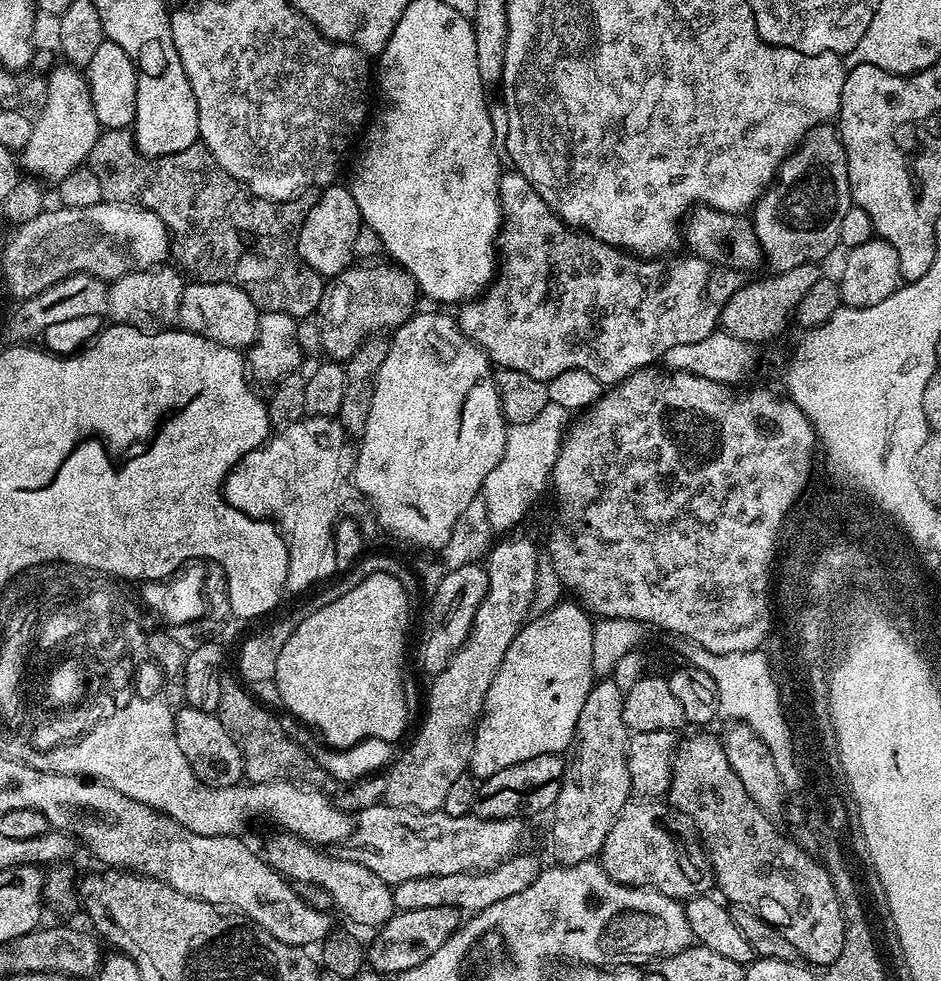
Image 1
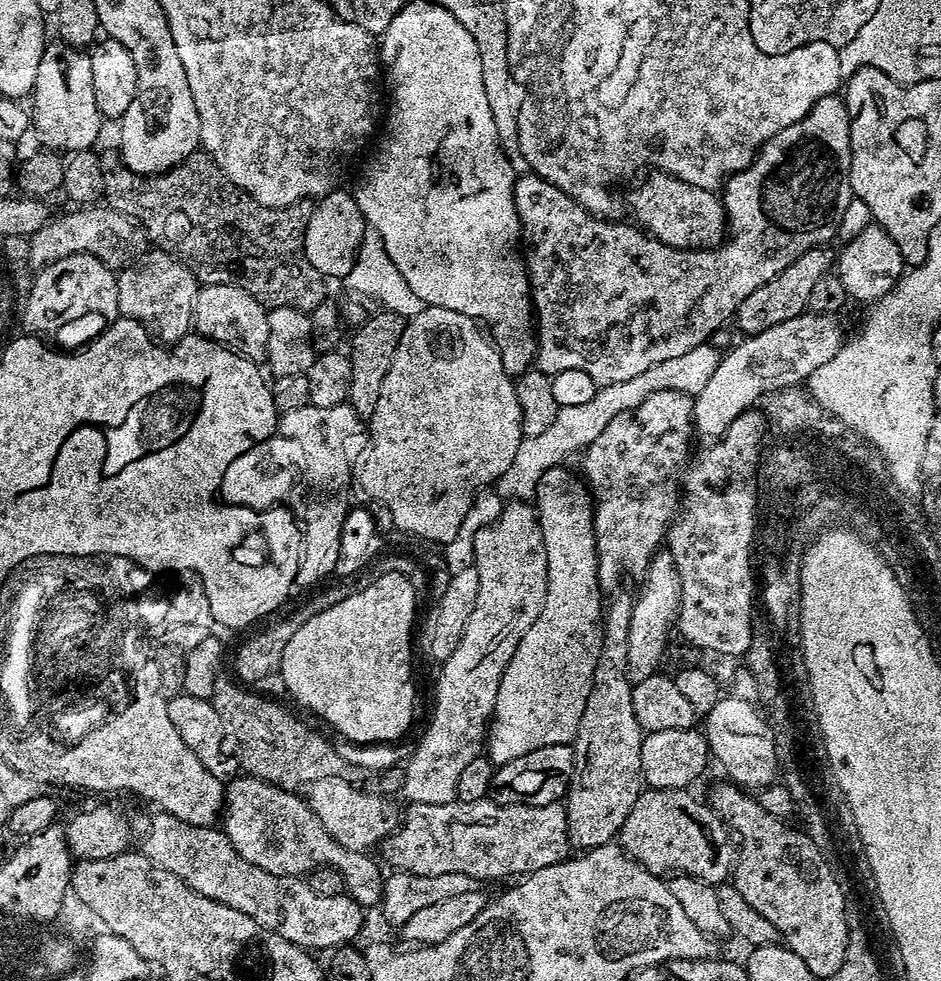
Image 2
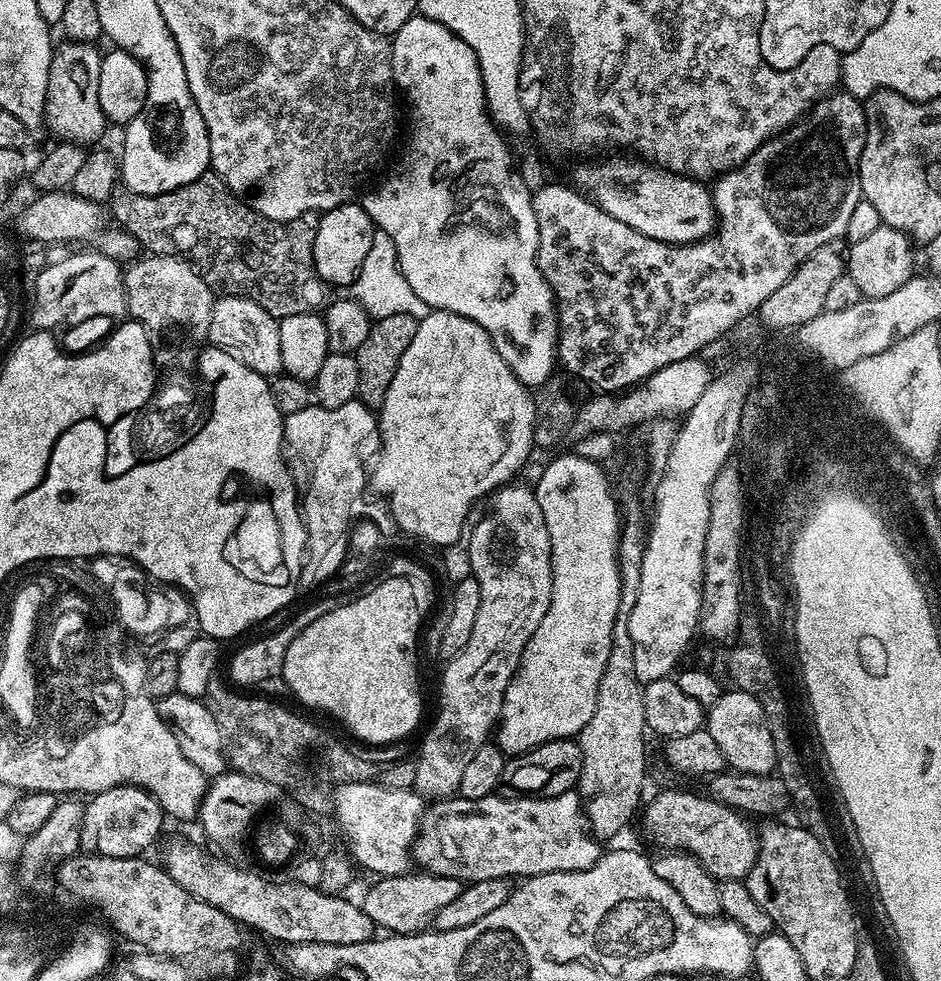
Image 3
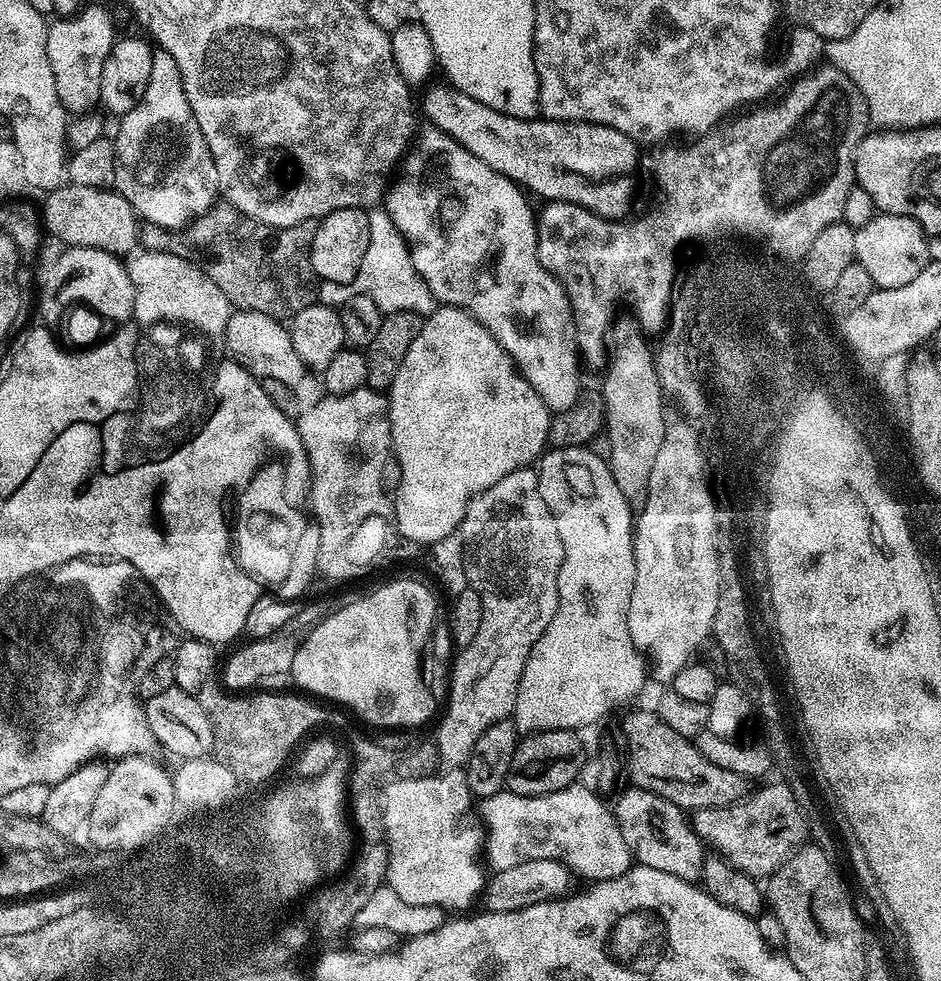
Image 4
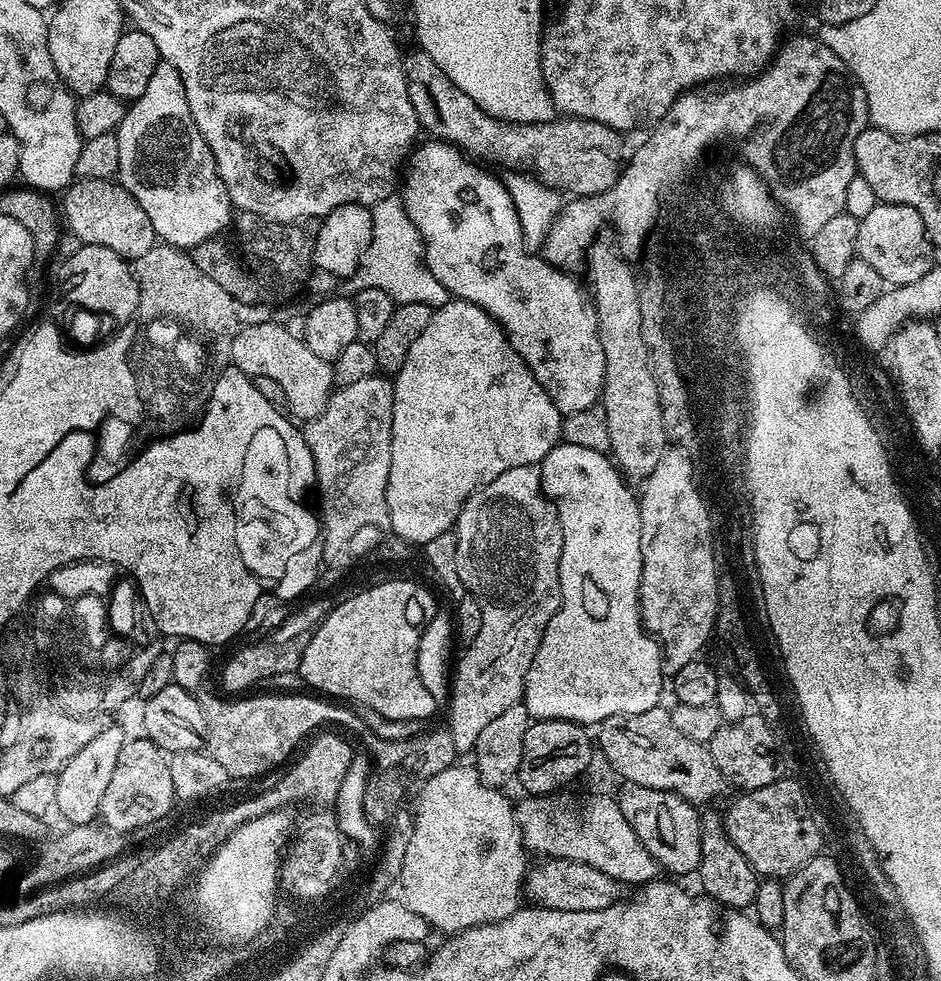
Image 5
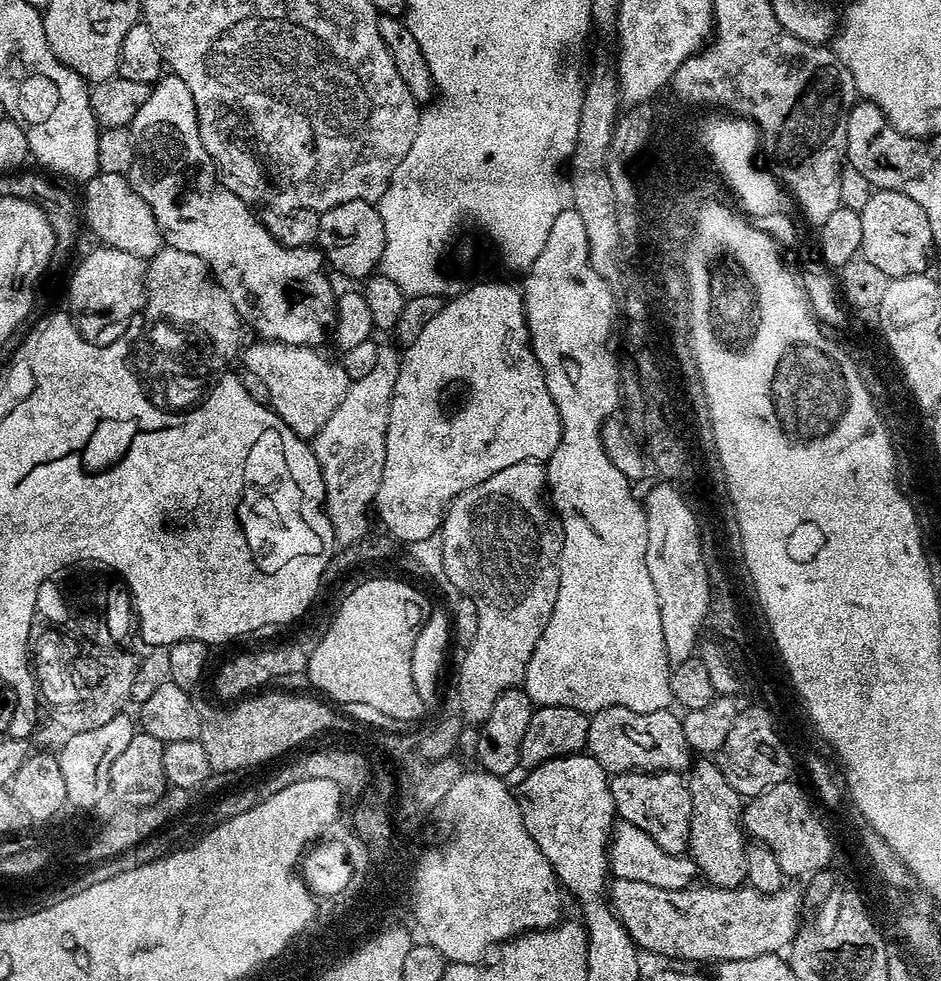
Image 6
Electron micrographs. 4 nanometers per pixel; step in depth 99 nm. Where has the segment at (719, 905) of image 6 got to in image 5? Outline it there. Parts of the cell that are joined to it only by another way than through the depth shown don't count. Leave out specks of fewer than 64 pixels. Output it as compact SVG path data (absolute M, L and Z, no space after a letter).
M545 859L541 868L533 867L524 877L522 896L525 901L550 910L602 910L611 904L620 903L625 895L625 885L610 878L610 874L602 874L602 870L594 870L594 866L586 866L577 860Z

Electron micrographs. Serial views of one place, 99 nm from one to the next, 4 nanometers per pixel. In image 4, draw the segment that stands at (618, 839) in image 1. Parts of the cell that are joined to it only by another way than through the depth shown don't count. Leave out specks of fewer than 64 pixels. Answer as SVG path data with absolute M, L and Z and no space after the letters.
M787 783L768 784L744 797L743 801L730 806L718 806L717 808L698 808L691 813L690 823L692 829L698 834L698 838L715 855L721 856L727 864L742 870L747 876L767 878L776 873L775 865L783 859L784 852L795 852L805 843L809 835L808 821L800 819L795 801L789 795Z

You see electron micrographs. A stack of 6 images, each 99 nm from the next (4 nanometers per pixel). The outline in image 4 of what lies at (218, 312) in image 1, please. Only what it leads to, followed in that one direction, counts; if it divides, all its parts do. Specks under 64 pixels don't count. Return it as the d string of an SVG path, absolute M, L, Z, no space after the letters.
M249 308L233 311L222 337L222 344L229 348L236 363L241 364L253 376L264 380L278 378L279 381L299 385L299 380L306 375L302 358L294 351L294 342L290 342L288 328L281 321L255 312Z

